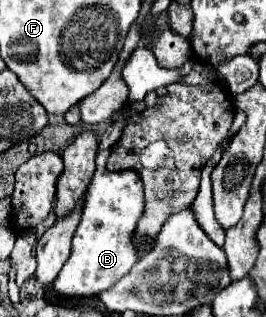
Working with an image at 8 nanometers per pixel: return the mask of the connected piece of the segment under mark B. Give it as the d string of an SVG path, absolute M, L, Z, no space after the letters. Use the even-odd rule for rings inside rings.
M110 149L100 151L96 157L96 171L94 179L90 183L90 191L86 191L86 199L82 205L82 217L78 223L78 229L72 239L72 253L68 261L64 263L62 271L58 273L54 281L54 291L62 297L92 297L100 295L102 291L108 291L114 287L124 275L130 273L134 263L138 261L136 249L132 245L132 235L136 229L136 221L140 219L144 211L144 193L142 193L142 179L136 171L108 171L106 169L106 159L110 155Z

